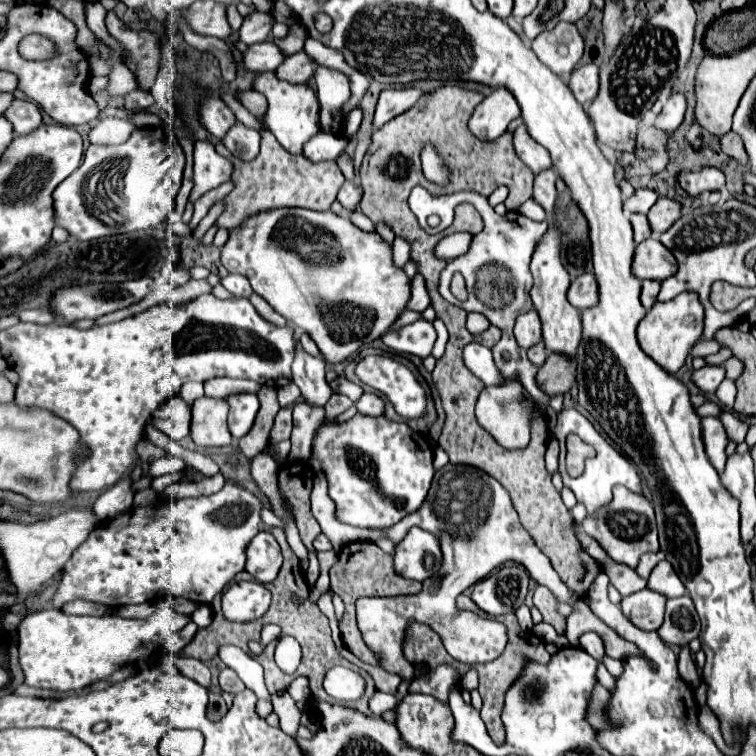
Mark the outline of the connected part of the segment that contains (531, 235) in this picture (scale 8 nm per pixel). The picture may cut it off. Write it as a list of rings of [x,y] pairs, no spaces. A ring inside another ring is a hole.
[[[415,187],[409,195],[409,207],[415,213],[419,225],[427,231],[427,233],[441,233],[443,229],[447,229],[453,221],[453,211],[459,203],[471,203],[478,213],[483,217],[484,227],[480,233],[477,233],[471,239],[469,251],[465,255],[459,255],[455,259],[447,261],[447,267],[441,271],[439,277],[439,293],[443,299],[447,299],[449,303],[465,309],[465,311],[477,311],[481,315],[485,315],[489,319],[491,325],[497,325],[503,331],[503,337],[497,345],[491,347],[493,359],[497,369],[501,371],[503,377],[517,377],[521,381],[521,385],[531,393],[531,397],[537,403],[547,403],[549,397],[543,395],[543,391],[539,391],[539,387],[535,387],[535,371],[537,367],[531,367],[531,363],[527,363],[527,353],[517,345],[515,337],[513,337],[513,325],[515,319],[521,313],[527,313],[533,309],[529,291],[533,287],[533,277],[529,271],[529,263],[531,263],[531,255],[535,253],[535,247],[539,243],[539,239],[547,233],[549,223],[547,221],[531,221],[529,217],[521,215],[521,225],[519,225],[519,213],[517,211],[509,211],[505,217],[497,215],[493,207],[489,204],[488,198],[483,195],[475,195],[473,191],[461,191],[461,193],[453,193],[453,195],[441,195],[435,197],[431,193],[427,193],[423,187]],[[429,215],[439,215],[441,223],[437,227],[429,227],[427,225],[427,217]],[[455,271],[461,271],[467,283],[467,291],[469,291],[469,299],[467,301],[459,301],[453,297],[453,293],[449,291],[449,283]],[[509,351],[511,353],[511,361],[503,361],[501,353]]]

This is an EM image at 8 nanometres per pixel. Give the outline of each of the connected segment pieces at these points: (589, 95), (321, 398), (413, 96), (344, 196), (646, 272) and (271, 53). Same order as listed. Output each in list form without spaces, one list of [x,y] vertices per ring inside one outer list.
[[[597,65],[577,67],[577,69],[573,69],[573,73],[569,77],[569,89],[575,95],[575,99],[581,103],[587,115],[589,115],[589,107],[595,99],[595,91],[599,91],[597,77],[599,77]]]
[[[299,345],[293,361],[293,383],[301,389],[301,397],[311,407],[325,407],[331,397],[331,387],[325,381],[323,359],[307,355]]]
[[[407,87],[407,89],[385,89],[381,93],[381,97],[379,97],[379,101],[377,101],[377,109],[375,109],[375,117],[373,117],[373,127],[379,129],[389,119],[405,113],[409,107],[413,107],[413,103],[423,93],[425,91],[415,89],[415,87]]]
[[[345,181],[345,185],[337,193],[337,201],[343,205],[343,209],[347,213],[357,211],[361,197],[363,197],[363,189],[357,183],[351,183],[351,181]]]
[[[649,237],[635,247],[633,275],[637,279],[663,281],[671,277],[675,271],[677,271],[675,257],[671,255],[671,251],[667,251],[667,247],[663,247],[661,241]]]
[[[255,43],[243,53],[243,67],[249,73],[267,73],[275,71],[275,67],[283,61],[285,57],[279,55],[279,47],[271,47],[271,43]]]

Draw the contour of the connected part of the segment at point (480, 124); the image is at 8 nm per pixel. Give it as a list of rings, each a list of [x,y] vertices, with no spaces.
[[[495,89],[485,97],[473,111],[469,119],[469,131],[479,141],[493,141],[501,137],[507,125],[519,117],[519,105],[507,89]]]

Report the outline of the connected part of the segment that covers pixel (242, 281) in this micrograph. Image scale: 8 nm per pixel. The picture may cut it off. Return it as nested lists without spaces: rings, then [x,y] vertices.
[[[227,275],[221,285],[233,295],[233,297],[251,297],[253,289],[249,285],[249,281],[243,275]]]

